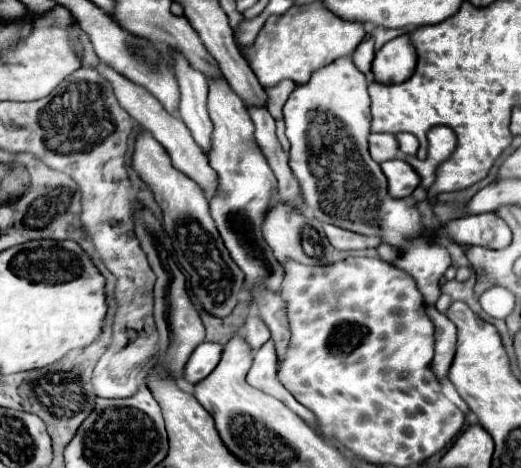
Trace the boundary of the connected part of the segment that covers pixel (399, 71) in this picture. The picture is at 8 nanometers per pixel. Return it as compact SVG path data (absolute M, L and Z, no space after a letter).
M409 35L395 37L385 43L373 59L373 75L381 83L401 83L413 75L417 65L417 51Z

